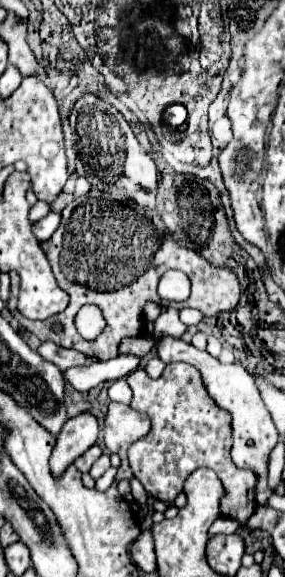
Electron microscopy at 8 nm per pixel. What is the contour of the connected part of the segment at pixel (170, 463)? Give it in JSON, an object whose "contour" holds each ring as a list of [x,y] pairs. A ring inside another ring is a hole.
{"contour":[[[170,363],[170,365],[166,365],[164,373],[158,379],[150,379],[144,369],[136,369],[134,373],[130,373],[126,377],[126,381],[134,391],[132,409],[146,411],[146,415],[152,421],[150,433],[146,437],[134,441],[128,449],[132,473],[144,485],[148,495],[154,495],[154,497],[160,495],[160,501],[172,503],[174,497],[182,491],[182,485],[188,479],[188,475],[192,471],[196,471],[198,467],[208,467],[208,469],[216,471],[218,479],[222,481],[224,491],[226,491],[226,495],[222,497],[222,503],[220,503],[222,515],[240,521],[244,527],[246,519],[254,513],[254,507],[256,507],[256,499],[254,499],[256,475],[252,475],[250,469],[240,469],[232,463],[232,459],[230,459],[230,447],[232,447],[230,423],[232,423],[232,417],[222,407],[216,407],[216,403],[212,401],[208,391],[204,391],[204,381],[200,379],[200,371],[196,371],[196,367],[192,367],[188,363]]]}

